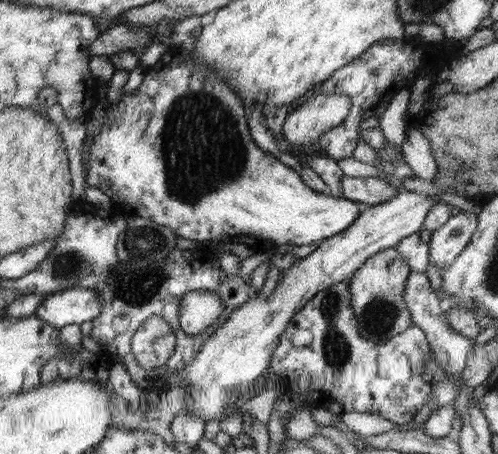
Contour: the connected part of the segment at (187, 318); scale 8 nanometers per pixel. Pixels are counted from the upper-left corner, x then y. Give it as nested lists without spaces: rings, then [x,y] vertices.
[[[198,291],[186,294],[182,297],[179,305],[179,323],[181,329],[188,336],[198,336],[201,332],[215,327],[215,324],[212,324],[211,327],[207,325],[212,322],[214,318],[222,318],[223,311],[224,307],[222,306],[222,302],[220,302],[219,296],[212,294],[212,292]]]

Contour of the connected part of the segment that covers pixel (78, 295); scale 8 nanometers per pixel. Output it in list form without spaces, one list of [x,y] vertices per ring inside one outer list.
[[[70,288],[52,296],[46,296],[34,315],[49,325],[58,327],[81,324],[96,319],[102,310],[102,297],[91,288]]]

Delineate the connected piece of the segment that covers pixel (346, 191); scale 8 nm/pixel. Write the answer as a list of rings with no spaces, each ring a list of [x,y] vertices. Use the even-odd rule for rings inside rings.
[[[344,175],[341,180],[342,197],[358,202],[363,207],[378,205],[394,198],[399,188],[389,185],[380,177],[358,178]]]

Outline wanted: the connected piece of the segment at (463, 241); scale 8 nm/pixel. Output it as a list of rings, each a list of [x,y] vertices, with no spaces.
[[[462,210],[458,215],[451,215],[430,235],[429,265],[436,265],[444,272],[468,246],[476,230],[476,213],[466,213]]]

